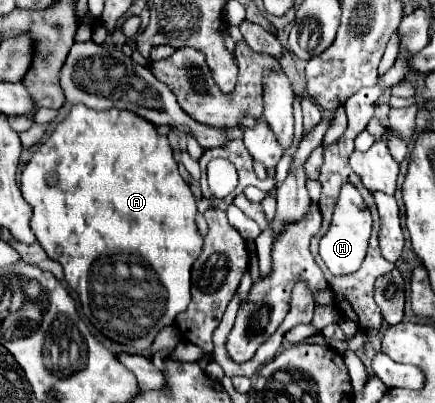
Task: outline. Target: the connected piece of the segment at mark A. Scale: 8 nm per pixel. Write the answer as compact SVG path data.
M73 105L69 115L57 123L57 129L53 135L33 151L31 159L23 165L21 173L21 193L23 199L31 205L33 217L31 217L31 229L37 235L37 241L45 249L45 253L63 265L65 279L67 283L79 293L81 299L81 309L83 315L109 339L129 347L135 353L143 353L155 339L155 335L165 327L175 321L175 315L185 311L189 301L191 301L191 265L197 259L203 239L197 233L195 225L195 215L197 215L197 203L193 199L193 193L188 183L181 179L177 171L177 163L173 159L171 145L165 135L159 135L157 127L145 123L145 119L137 119L131 111L93 111L91 107L85 105Z

